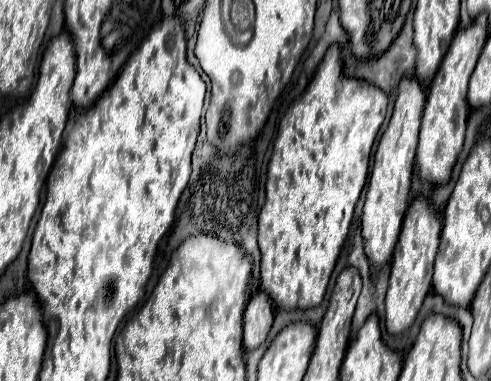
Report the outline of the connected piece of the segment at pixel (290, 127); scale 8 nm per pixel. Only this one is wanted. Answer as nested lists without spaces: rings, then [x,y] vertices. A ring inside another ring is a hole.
[[[332,44],[304,96],[294,100],[284,114],[268,164],[266,202],[258,216],[258,244],[262,252],[260,284],[280,310],[306,310],[324,300],[330,274],[348,236],[356,202],[368,178],[370,152],[386,118],[386,108],[386,92],[364,80],[348,78],[342,72],[338,44]]]

